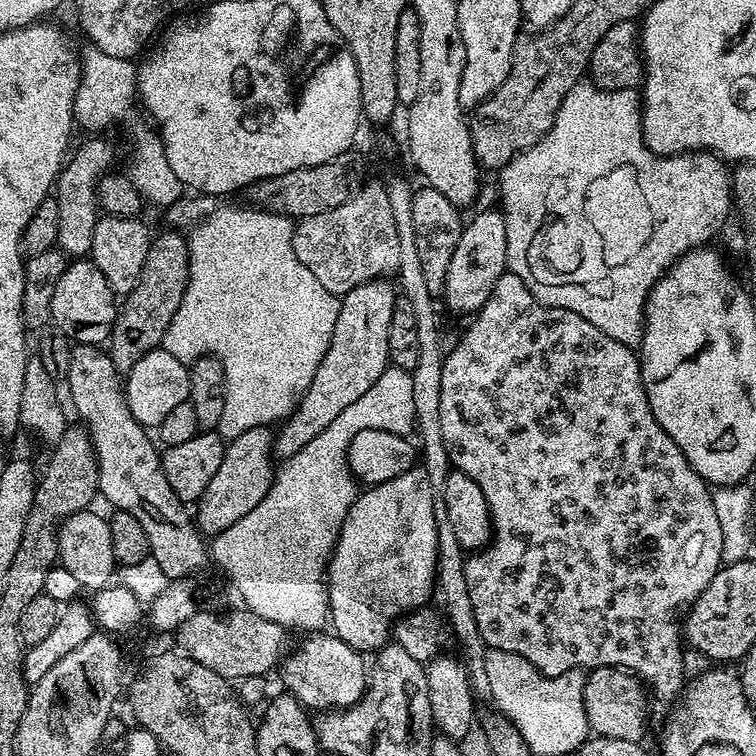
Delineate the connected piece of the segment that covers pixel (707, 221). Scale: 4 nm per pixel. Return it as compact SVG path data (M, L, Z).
M591 82L575 84L562 98L562 106L554 118L554 126L538 143L527 148L502 169L500 176L500 204L506 222L506 258L507 271L512 272L530 290L534 298L538 298L550 308L570 310L574 314L582 314L586 322L598 326L602 334L610 334L614 342L622 342L627 348L635 349L644 337L644 303L648 300L648 292L664 277L675 260L679 260L685 252L701 248L713 243L712 239L724 228L728 220L728 211L734 208L730 168L715 152L681 152L679 156L659 156L646 146L644 131L640 125L640 109L642 100L631 88L622 90L606 90L598 88Z

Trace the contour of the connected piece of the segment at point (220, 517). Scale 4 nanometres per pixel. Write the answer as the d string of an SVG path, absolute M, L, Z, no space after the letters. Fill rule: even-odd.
M255 427L225 445L222 463L213 481L206 486L194 506L194 522L203 535L213 536L229 529L238 519L250 514L269 492L276 473L272 438L269 427Z

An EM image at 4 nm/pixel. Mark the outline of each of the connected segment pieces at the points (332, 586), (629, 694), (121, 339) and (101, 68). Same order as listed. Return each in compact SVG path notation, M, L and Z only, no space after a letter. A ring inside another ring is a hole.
M413 466L406 474L398 474L398 478L390 478L390 482L373 484L365 487L356 497L356 501L350 506L350 510L344 519L344 525L340 531L340 537L336 540L336 546L332 549L332 555L326 565L326 587L328 589L328 615L330 617L331 631L339 640L346 642L353 650L361 654L372 654L389 643L390 633L401 617L413 613L425 607L427 600L432 596L432 590L437 587L436 555L438 554L438 530L434 522L434 502L431 500L430 481L423 467Z
M593 668L584 681L584 705L588 727L597 736L622 738L622 742L641 743L649 693L643 680L622 668Z
M164 232L153 239L146 250L146 262L142 262L142 274L138 274L138 286L123 297L112 327L109 358L120 373L127 374L136 362L148 351L154 351L164 343L164 335L182 306L182 298L188 289L190 262L183 235L176 232Z
M91 46L81 47L80 85L74 98L72 115L75 123L89 128L89 133L100 134L103 128L111 124L128 124L135 118L135 108L138 108L138 93L136 91L137 65L126 58L114 58L114 54L106 54Z

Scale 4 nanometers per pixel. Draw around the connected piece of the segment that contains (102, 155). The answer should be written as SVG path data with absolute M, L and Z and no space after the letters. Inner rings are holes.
M88 138L84 145L73 151L61 167L54 185L54 198L58 202L58 238L56 247L69 258L84 258L91 253L94 242L94 226L98 219L96 187L102 177L113 171L116 152L104 138Z

